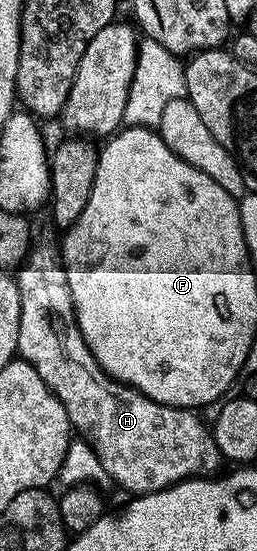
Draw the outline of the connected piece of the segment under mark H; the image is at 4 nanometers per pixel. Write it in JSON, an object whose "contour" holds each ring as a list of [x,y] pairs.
{"contour":[[[43,239],[30,248],[25,265],[17,271],[21,289],[21,333],[19,334],[18,354],[45,381],[45,385],[65,405],[72,428],[84,431],[86,438],[94,447],[103,466],[106,478],[116,479],[127,491],[135,491],[136,496],[150,495],[152,491],[162,491],[184,479],[194,479],[204,473],[220,470],[221,456],[212,438],[212,432],[198,419],[196,412],[181,407],[170,407],[164,403],[145,397],[135,388],[116,382],[104,373],[101,365],[93,357],[89,345],[75,320],[75,306],[69,289],[69,277],[63,268],[60,248],[51,239]]]}

